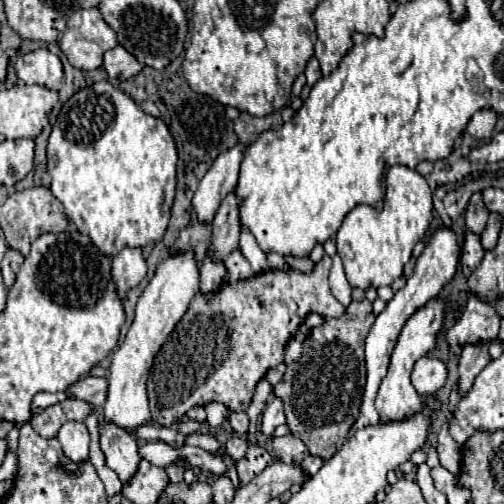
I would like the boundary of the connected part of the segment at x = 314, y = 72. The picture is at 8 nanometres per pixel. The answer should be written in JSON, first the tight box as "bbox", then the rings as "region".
{"bbox":[305,56,321,86],"region":[[[313,56],[309,62],[307,62],[307,68],[305,68],[305,76],[307,76],[307,84],[313,86],[319,78],[321,78],[321,70],[319,70],[319,62],[317,58]]]}

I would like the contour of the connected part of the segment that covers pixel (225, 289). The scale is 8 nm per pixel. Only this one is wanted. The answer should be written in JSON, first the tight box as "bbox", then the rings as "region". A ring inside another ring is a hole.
{"bbox":[147,256,345,426],"region":[[[323,256],[323,260],[315,264],[315,270],[311,274],[303,274],[297,270],[289,272],[269,270],[251,280],[241,280],[237,284],[223,284],[221,290],[213,296],[197,294],[189,310],[179,320],[179,324],[175,326],[175,330],[171,332],[171,336],[167,338],[167,342],[163,344],[161,352],[155,358],[147,382],[153,424],[173,426],[173,422],[179,422],[189,408],[205,406],[209,402],[221,402],[233,412],[247,410],[255,394],[257,382],[267,374],[269,368],[283,362],[285,346],[293,338],[297,328],[305,322],[305,316],[315,312],[325,318],[337,318],[345,312],[345,308],[331,294],[329,270],[331,270],[331,258]]]}

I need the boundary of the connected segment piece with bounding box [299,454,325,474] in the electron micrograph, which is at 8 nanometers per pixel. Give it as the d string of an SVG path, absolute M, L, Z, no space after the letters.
M309 454L309 456L307 456L299 466L301 466L305 472L309 472L309 474L317 474L323 462L325 462L325 460L321 460L321 458L317 458L317 456L311 456L311 454Z

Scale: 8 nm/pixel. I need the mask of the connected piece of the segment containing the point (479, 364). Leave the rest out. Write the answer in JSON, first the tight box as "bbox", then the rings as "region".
{"bbox":[459,342,491,394],"region":[[[479,342],[479,344],[467,344],[461,352],[461,360],[459,360],[459,388],[461,394],[465,394],[471,384],[473,378],[491,362],[489,356],[489,344],[487,342]]]}

